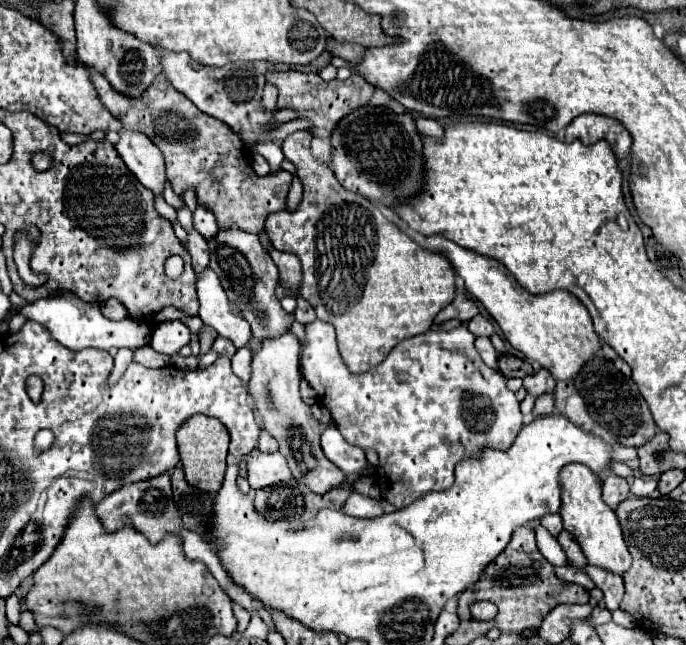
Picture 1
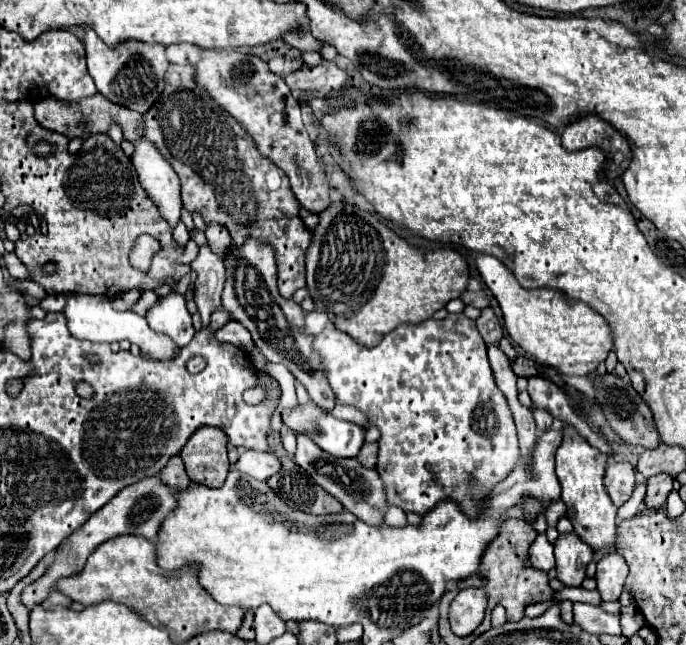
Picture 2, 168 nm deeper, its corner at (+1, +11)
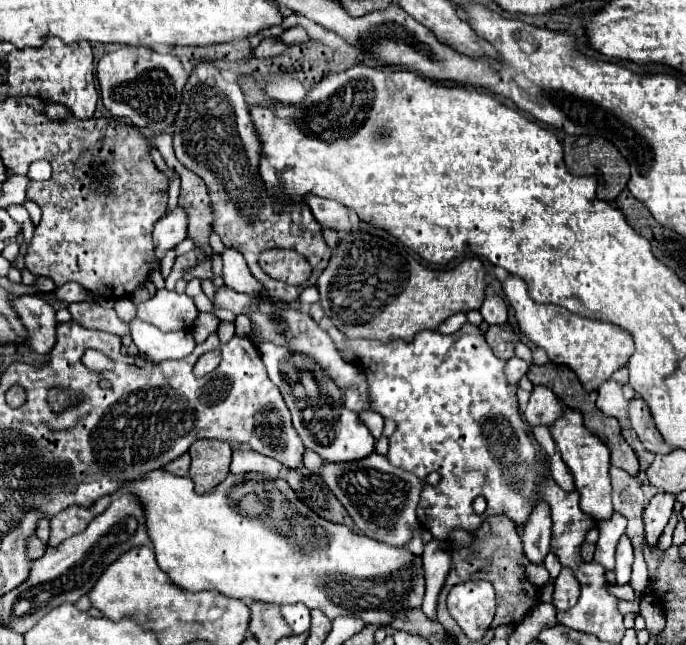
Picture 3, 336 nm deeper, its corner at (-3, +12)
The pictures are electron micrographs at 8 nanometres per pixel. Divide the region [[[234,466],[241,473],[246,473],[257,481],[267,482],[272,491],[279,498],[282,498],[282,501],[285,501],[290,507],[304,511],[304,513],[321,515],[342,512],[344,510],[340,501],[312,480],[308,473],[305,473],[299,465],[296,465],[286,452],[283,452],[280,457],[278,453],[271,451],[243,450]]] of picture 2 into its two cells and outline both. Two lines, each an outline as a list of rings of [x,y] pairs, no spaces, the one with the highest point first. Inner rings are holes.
[[[243,450],[234,466],[257,481],[267,482],[282,469],[282,457],[271,451]]]
[[[283,452],[281,457],[282,469],[267,479],[267,484],[279,498],[282,498],[282,501],[311,515],[344,510],[340,501],[312,480],[286,452]]]

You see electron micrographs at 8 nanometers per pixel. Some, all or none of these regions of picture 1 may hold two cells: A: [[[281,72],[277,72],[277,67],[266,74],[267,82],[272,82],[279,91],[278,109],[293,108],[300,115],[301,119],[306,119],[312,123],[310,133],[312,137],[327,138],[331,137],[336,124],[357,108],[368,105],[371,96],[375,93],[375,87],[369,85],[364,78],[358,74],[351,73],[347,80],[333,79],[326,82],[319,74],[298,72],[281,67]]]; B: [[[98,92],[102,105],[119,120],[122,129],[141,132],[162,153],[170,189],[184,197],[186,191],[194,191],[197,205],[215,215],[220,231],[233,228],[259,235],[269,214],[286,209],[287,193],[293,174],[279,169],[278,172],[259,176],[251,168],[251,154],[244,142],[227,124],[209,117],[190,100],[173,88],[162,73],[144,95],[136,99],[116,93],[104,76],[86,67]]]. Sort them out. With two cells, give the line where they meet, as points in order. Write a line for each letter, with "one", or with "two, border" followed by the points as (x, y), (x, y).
A: one
B: one

